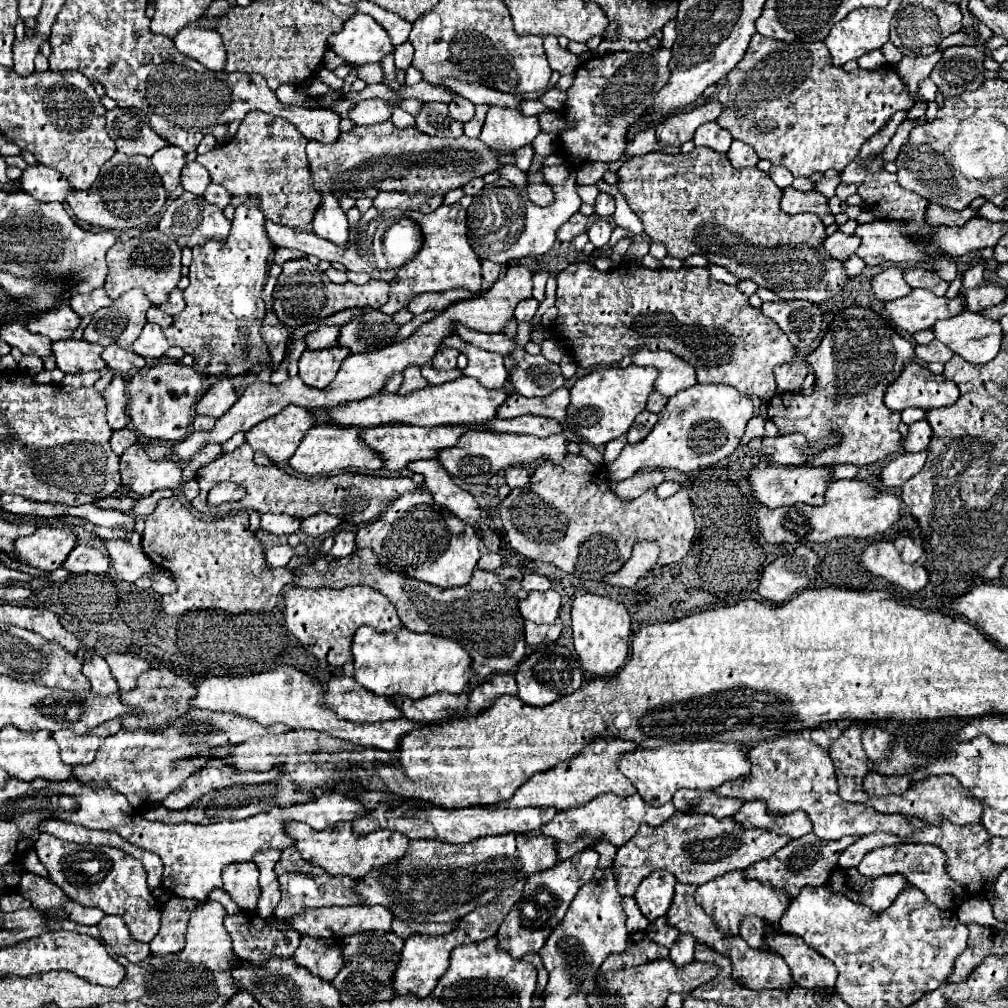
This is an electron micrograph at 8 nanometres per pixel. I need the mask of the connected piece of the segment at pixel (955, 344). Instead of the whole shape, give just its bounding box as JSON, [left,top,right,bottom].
[932,311,1002,363]

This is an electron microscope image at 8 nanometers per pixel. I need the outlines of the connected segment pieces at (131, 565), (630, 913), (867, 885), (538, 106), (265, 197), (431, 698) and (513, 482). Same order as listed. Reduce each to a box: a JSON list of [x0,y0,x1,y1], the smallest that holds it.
[[102,539,154,581],[622,897,648,933],[828,867,912,913],[519,99,552,116],[196,111,320,227],[394,691,468,723],[506,465,530,487]]

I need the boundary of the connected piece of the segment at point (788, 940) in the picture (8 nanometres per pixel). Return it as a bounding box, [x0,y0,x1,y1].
[768,931,836,991]

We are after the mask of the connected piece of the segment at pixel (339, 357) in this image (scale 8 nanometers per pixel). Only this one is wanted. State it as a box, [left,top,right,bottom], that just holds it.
[298,347,348,389]

